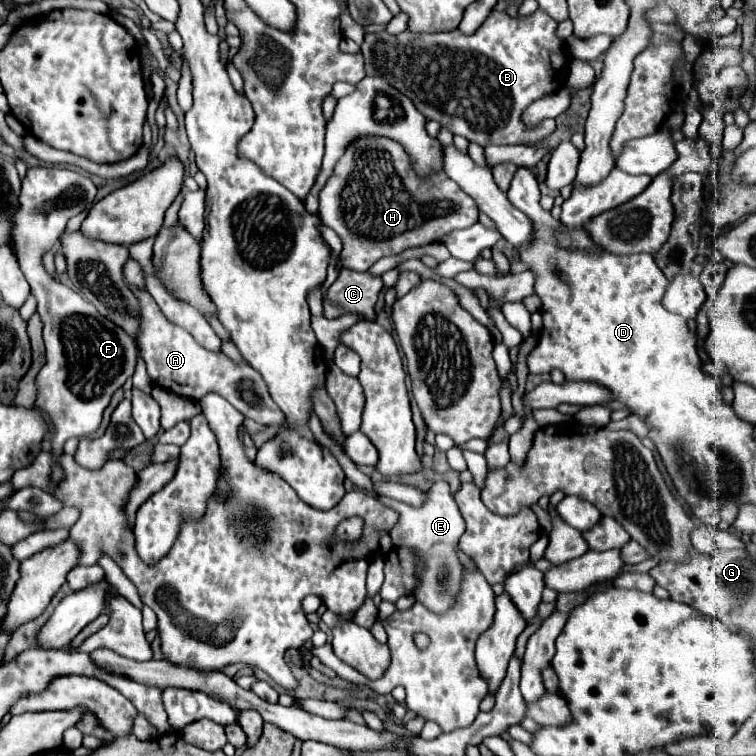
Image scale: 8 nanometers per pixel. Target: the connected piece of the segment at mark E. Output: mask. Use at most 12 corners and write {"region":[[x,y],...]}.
{"region":[[438,481],[422,507],[378,497],[400,513],[394,547],[418,555],[416,601],[454,607],[464,519]]}

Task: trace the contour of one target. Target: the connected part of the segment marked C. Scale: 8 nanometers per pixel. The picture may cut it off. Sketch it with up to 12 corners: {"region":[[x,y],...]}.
{"region":[[340,269],[324,317],[374,321],[382,277]]}

